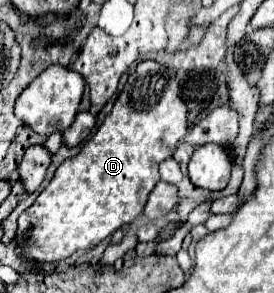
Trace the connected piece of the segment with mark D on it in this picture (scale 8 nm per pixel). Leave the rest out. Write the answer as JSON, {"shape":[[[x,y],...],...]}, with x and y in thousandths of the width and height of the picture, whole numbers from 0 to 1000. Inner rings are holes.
{"shape":[[[562,201],[511,208],[496,235],[467,256],[453,304],[438,311],[380,420],[358,433],[350,461],[321,488],[307,488],[307,502],[277,536],[241,543],[204,577],[168,645],[73,734],[58,836],[73,843],[80,877],[124,891],[175,891],[175,898],[241,884],[285,850],[350,843],[372,816],[409,802],[423,782],[482,761],[518,727],[540,659],[584,618],[584,590],[577,590],[584,549],[628,536],[650,481],[686,454],[679,379],[686,372],[657,338],[657,290],[642,270],[642,242],[584,222]]]}

